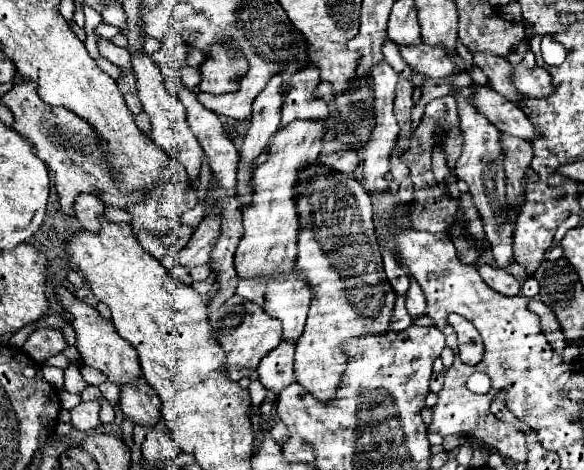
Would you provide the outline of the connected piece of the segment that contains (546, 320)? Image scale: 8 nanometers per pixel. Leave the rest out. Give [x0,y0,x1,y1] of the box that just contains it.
[528,299,567,345]

